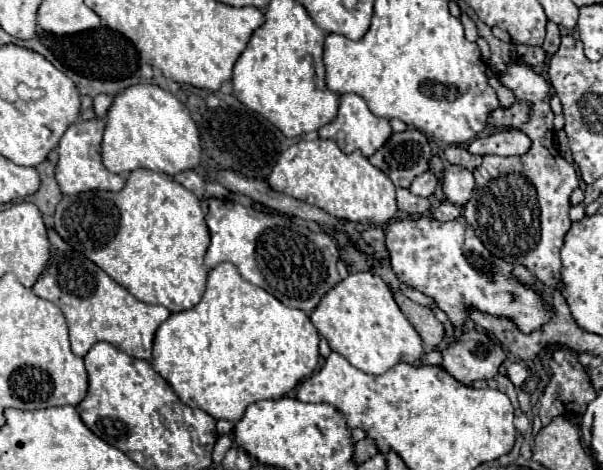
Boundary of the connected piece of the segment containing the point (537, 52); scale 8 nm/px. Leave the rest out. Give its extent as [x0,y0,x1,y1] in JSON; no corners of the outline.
[515,45,545,65]

